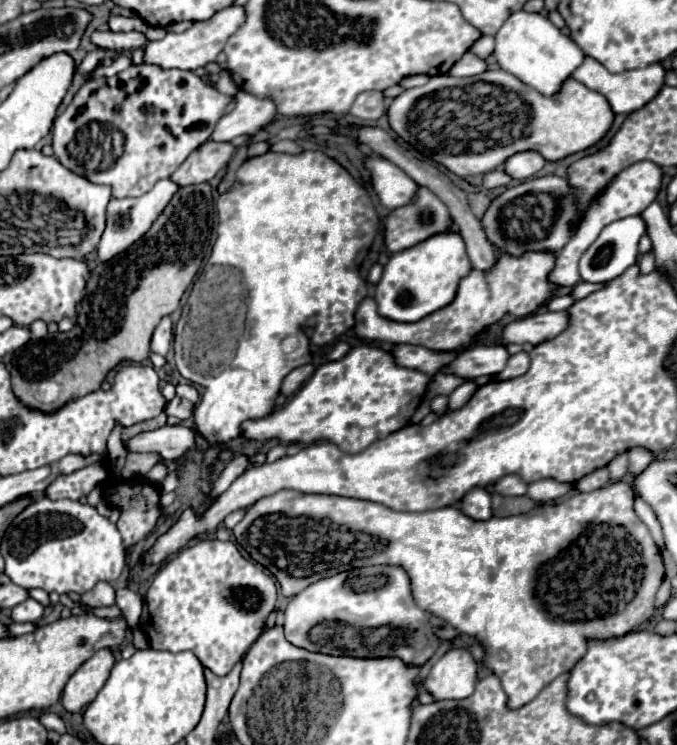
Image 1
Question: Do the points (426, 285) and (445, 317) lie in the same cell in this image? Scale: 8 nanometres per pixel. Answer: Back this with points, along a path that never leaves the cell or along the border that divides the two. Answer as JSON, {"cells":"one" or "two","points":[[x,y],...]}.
{"cells":"two","points":[[416,322],[450,304],[454,300],[454,296],[456,296],[458,284]]}

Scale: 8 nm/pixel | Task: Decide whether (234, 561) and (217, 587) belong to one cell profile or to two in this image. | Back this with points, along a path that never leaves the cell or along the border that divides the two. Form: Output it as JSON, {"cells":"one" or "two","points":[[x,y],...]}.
{"cells":"one","points":[[230,580]]}

